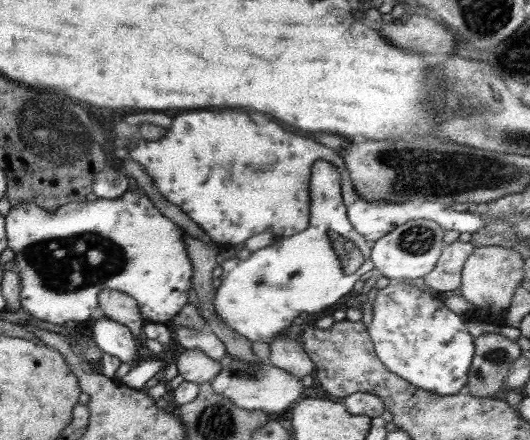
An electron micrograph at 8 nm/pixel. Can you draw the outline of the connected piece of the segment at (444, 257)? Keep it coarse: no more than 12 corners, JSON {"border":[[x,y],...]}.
{"border":[[459,239],[444,245],[421,279],[437,294],[459,291],[465,260],[474,249]]}

